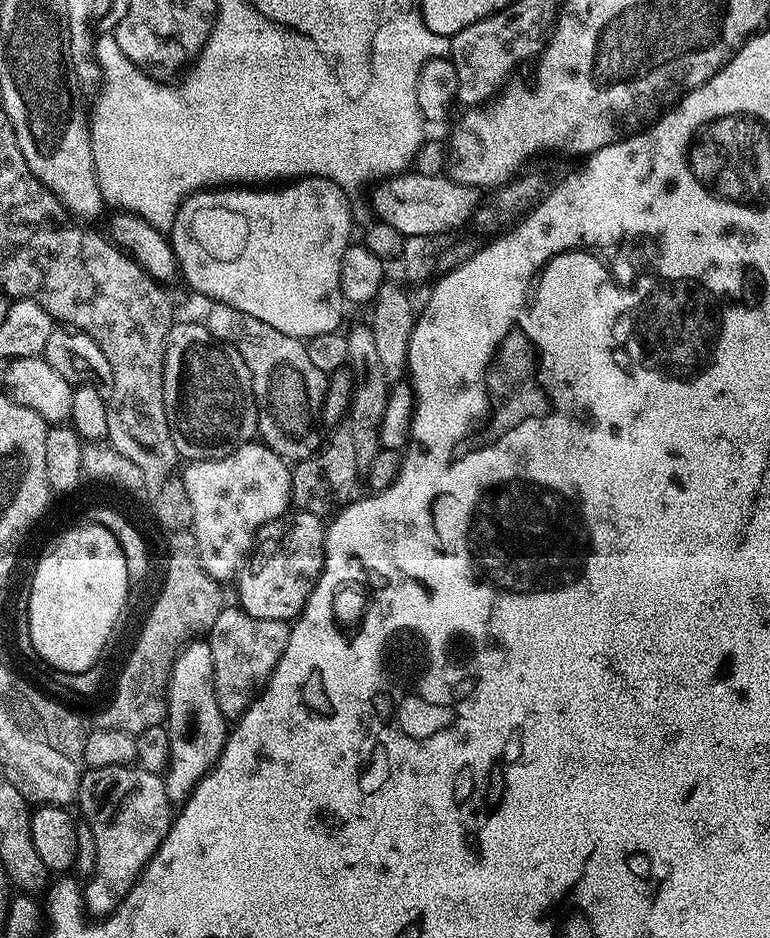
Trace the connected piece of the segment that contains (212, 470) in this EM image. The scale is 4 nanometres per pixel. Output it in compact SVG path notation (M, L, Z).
M263 442L243 444L241 448L236 448L217 460L193 460L185 463L183 468L182 479L186 497L190 500L193 510L190 531L196 539L200 561L206 574L210 574L216 581L226 582L232 575L235 577L241 571L240 563L243 562L244 555L251 550L252 543L256 540L256 531L263 524L278 519L284 511L289 511L292 499L292 468L289 461L282 459Z

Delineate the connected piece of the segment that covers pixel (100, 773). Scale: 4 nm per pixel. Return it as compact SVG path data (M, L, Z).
M131 764L88 768L80 779L79 804L79 815L94 836L97 851L96 875L83 885L82 904L89 917L105 918L119 908L128 892L136 885L140 873L152 861L152 855L160 848L160 843L166 838L174 819L174 805L168 797L168 787L164 785L161 773Z

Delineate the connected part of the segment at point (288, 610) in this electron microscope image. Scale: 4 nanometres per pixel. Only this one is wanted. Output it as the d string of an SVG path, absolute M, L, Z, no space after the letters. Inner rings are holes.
M296 512L293 517L292 533L289 534L284 549L277 556L270 557L261 568L248 573L245 571L239 577L239 607L254 618L295 621L316 589L316 581L320 578L320 571L324 569L325 521L309 512Z

